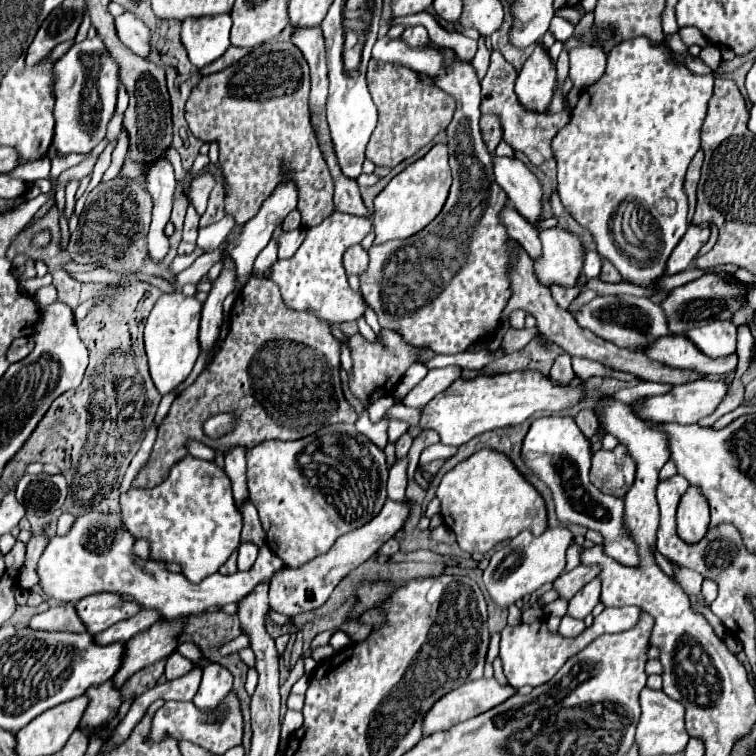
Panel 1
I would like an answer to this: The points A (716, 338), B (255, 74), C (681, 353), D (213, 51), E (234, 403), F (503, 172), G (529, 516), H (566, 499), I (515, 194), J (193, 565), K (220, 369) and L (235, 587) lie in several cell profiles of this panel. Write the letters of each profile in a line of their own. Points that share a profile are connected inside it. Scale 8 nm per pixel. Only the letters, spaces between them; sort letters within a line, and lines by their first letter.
A
B
C
D
E K
F I
G
H
J
L

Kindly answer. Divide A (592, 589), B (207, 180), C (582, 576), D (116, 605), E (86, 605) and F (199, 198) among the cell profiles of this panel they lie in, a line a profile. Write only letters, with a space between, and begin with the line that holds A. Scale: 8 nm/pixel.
A
B F
C
D E

